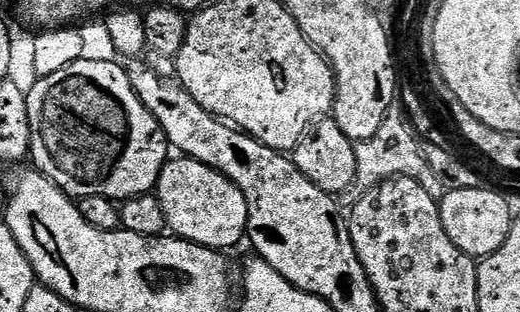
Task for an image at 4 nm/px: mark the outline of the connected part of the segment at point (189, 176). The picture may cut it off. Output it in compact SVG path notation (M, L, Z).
M184 155L176 159L165 162L155 190L163 207L168 232L182 241L218 251L229 251L232 245L244 242L249 227L249 212L243 191L239 191L231 179L203 163Z

